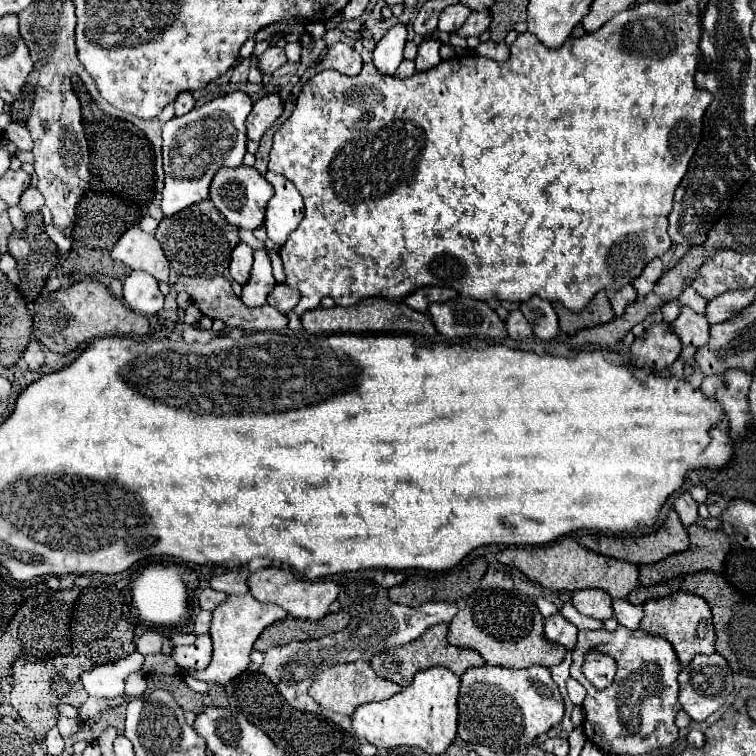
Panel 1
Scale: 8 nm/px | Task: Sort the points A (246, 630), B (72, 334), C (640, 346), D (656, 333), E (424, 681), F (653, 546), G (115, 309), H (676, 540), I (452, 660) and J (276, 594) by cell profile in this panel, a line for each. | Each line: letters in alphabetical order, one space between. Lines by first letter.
A
B G
C D
E
F H
I
J

